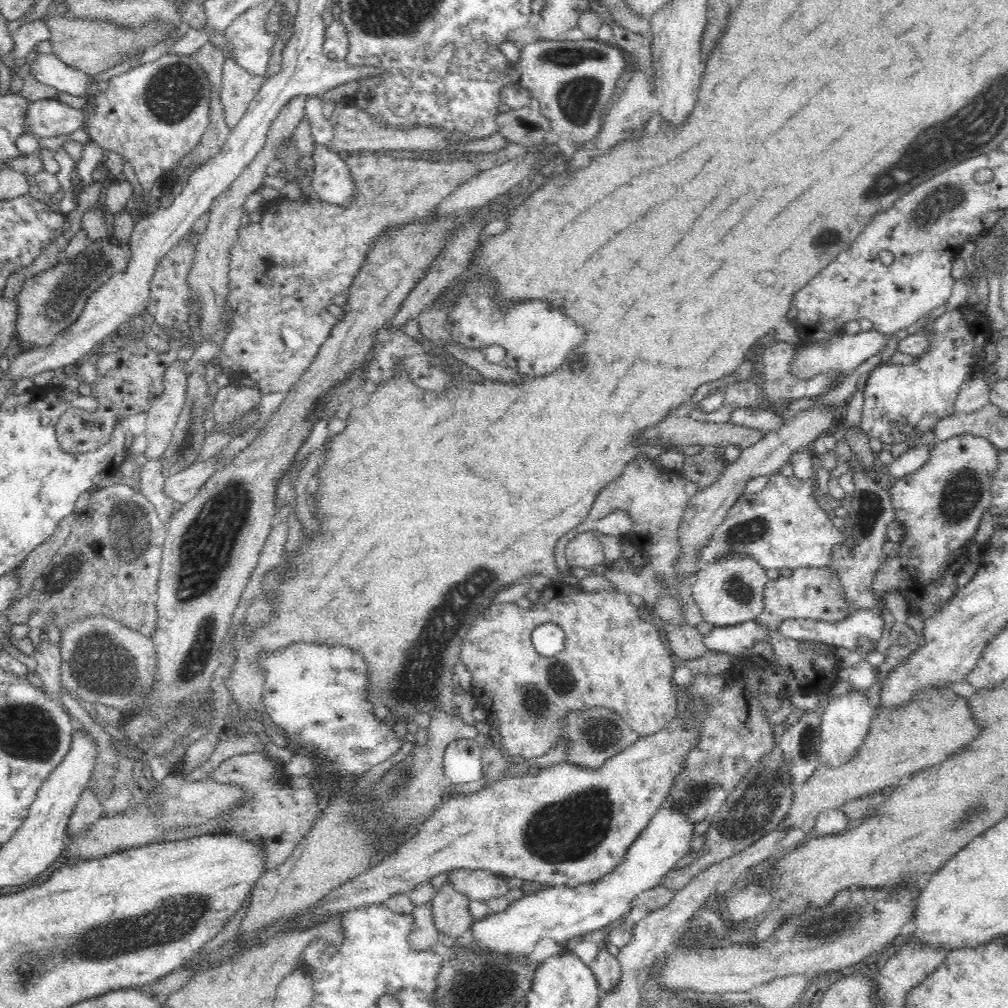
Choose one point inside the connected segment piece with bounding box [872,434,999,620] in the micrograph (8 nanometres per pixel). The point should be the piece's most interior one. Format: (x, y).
(940, 505)

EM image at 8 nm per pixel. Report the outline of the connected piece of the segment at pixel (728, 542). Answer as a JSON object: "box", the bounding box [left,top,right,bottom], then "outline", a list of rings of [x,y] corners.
{"box":[697,474,845,570],"outline":[[[816,474],[808,480],[769,475],[765,487],[756,493],[746,490],[726,518],[716,527],[711,539],[697,552],[703,567],[732,554],[748,554],[766,570],[802,567],[828,567],[830,554],[845,538],[840,528],[834,527],[827,512],[820,509],[813,484]]]}

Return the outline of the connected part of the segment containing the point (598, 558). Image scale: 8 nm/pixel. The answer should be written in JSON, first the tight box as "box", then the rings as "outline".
{"box":[564,531,606,574],"outline":[[[596,531],[575,534],[574,538],[565,544],[564,554],[574,572],[580,574],[597,572],[606,567],[604,549]]]}

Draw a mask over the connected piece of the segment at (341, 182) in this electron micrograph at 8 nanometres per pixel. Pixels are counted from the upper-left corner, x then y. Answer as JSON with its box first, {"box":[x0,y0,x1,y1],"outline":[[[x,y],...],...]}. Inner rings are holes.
{"box":[310,144,355,205],"outline":[[[315,144],[311,155],[314,168],[310,186],[322,201],[332,205],[347,205],[355,195],[355,184],[347,164],[328,145]]]}

